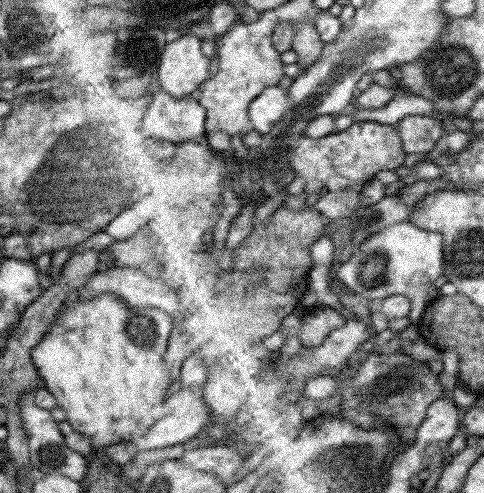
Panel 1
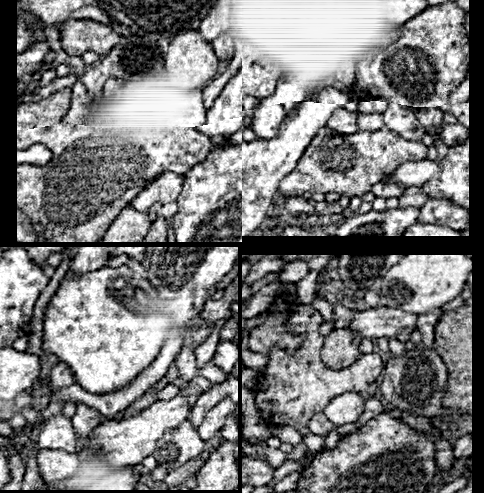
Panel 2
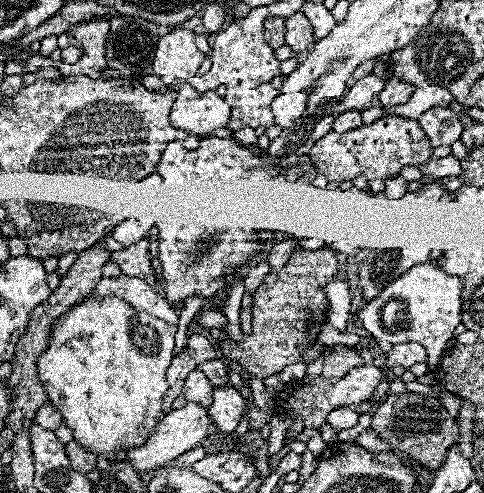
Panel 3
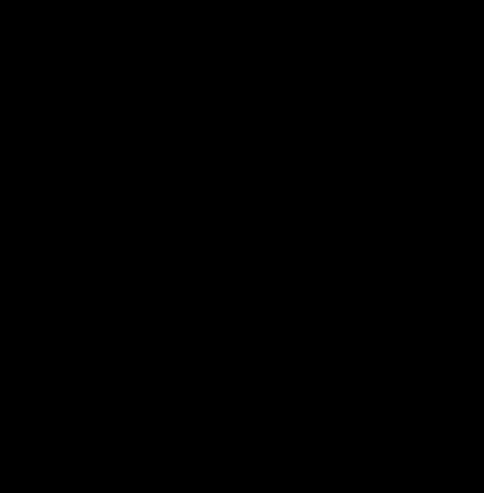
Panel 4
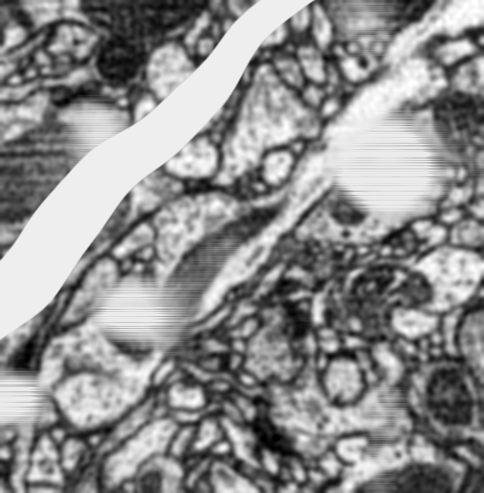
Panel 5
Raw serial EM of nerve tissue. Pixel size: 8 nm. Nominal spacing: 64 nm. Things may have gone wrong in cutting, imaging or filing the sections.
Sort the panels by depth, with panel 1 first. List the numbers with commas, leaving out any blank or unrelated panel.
1, 3, 5, 2

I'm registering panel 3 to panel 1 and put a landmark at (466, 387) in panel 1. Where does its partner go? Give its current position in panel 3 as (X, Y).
(483, 431)

